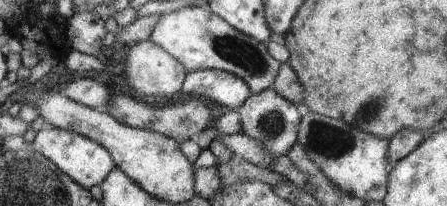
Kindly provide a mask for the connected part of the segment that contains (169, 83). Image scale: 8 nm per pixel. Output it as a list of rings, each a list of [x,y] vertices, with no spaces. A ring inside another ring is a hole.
[[[151,40],[131,45],[126,57],[124,71],[124,78],[127,77],[128,83],[131,84],[127,85],[128,92],[133,93],[143,102],[144,99],[145,101],[149,99],[149,104],[157,104],[159,101],[171,102],[181,96],[182,85],[188,72],[186,67],[166,49]]]

